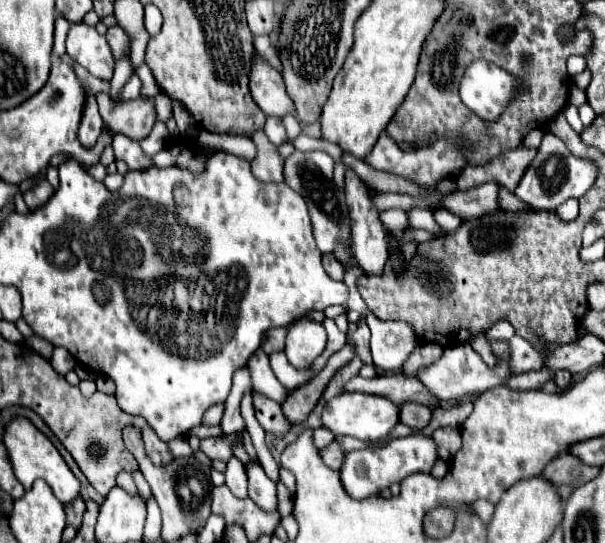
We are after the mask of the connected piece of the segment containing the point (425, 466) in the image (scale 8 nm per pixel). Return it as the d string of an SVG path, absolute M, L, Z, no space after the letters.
M413 433L407 437L391 439L389 443L379 447L369 445L359 451L349 451L345 455L345 465L341 465L339 469L339 475L349 497L365 499L369 495L379 495L379 491L391 487L393 483L401 483L405 477L413 473L429 475L437 461L439 461L439 455L437 455L437 445L433 443L433 439L421 433Z

